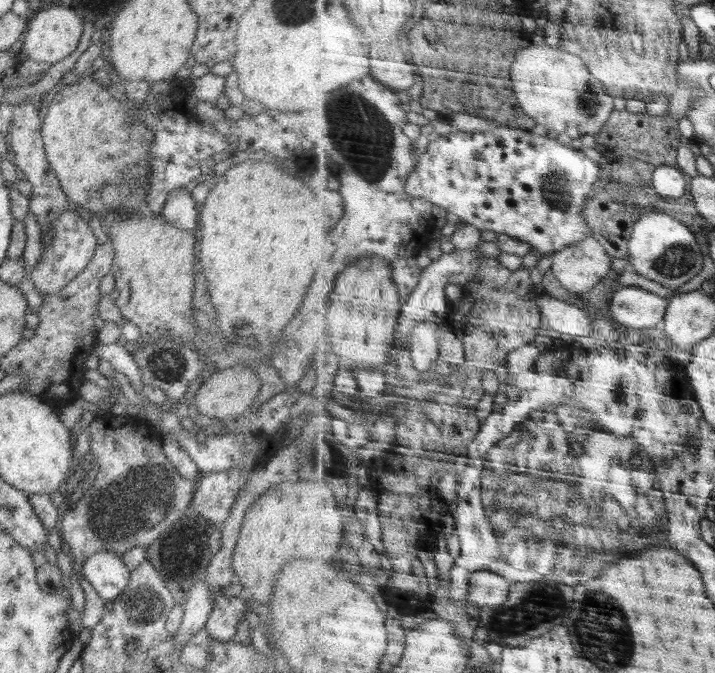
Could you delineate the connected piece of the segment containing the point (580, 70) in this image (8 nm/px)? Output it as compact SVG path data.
M546 43L540 46L530 44L530 48L519 52L514 62L515 91L524 112L538 124L559 134L565 132L572 139L582 138L584 134L596 136L608 126L615 112L615 96L608 94L609 88L598 80L580 55L574 56Z

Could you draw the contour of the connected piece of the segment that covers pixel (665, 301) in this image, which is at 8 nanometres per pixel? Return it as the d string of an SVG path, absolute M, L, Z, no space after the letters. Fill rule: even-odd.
M624 287L616 292L611 311L614 318L635 333L665 325L671 299L642 287Z

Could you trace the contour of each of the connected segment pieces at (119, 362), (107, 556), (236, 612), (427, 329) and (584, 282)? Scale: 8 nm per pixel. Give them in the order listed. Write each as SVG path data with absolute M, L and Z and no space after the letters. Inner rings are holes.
M95 342L94 354L96 354L96 346L98 346L101 352L100 358L105 364L112 367L115 371L125 374L135 391L142 391L144 384L141 381L138 365L131 353L127 352L123 347L118 345L118 343L98 345Z
M102 551L89 556L79 569L84 580L105 601L116 600L122 590L126 590L130 580L130 570L122 556L110 551Z
M220 595L215 600L215 606L206 621L205 629L209 637L215 641L232 641L236 636L238 622L243 620L244 614L251 608L247 605L244 596L227 598Z
M424 321L414 329L411 345L411 356L416 368L421 372L431 369L441 355L441 332L438 323Z
M593 236L554 255L553 272L570 292L592 292L612 272L613 257Z

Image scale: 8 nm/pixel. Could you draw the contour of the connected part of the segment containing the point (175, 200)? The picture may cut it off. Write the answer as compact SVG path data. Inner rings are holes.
M185 187L177 188L168 195L160 214L176 228L196 233L199 207Z

